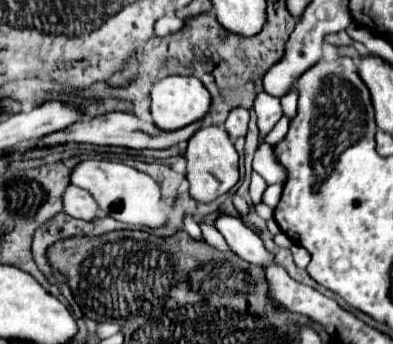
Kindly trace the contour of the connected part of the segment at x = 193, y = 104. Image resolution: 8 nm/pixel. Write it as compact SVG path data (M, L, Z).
M168 75L156 81L150 91L150 99L152 99L154 125L160 127L162 131L178 131L190 123L206 119L212 105L212 97L208 89L202 85L200 79L192 75Z

